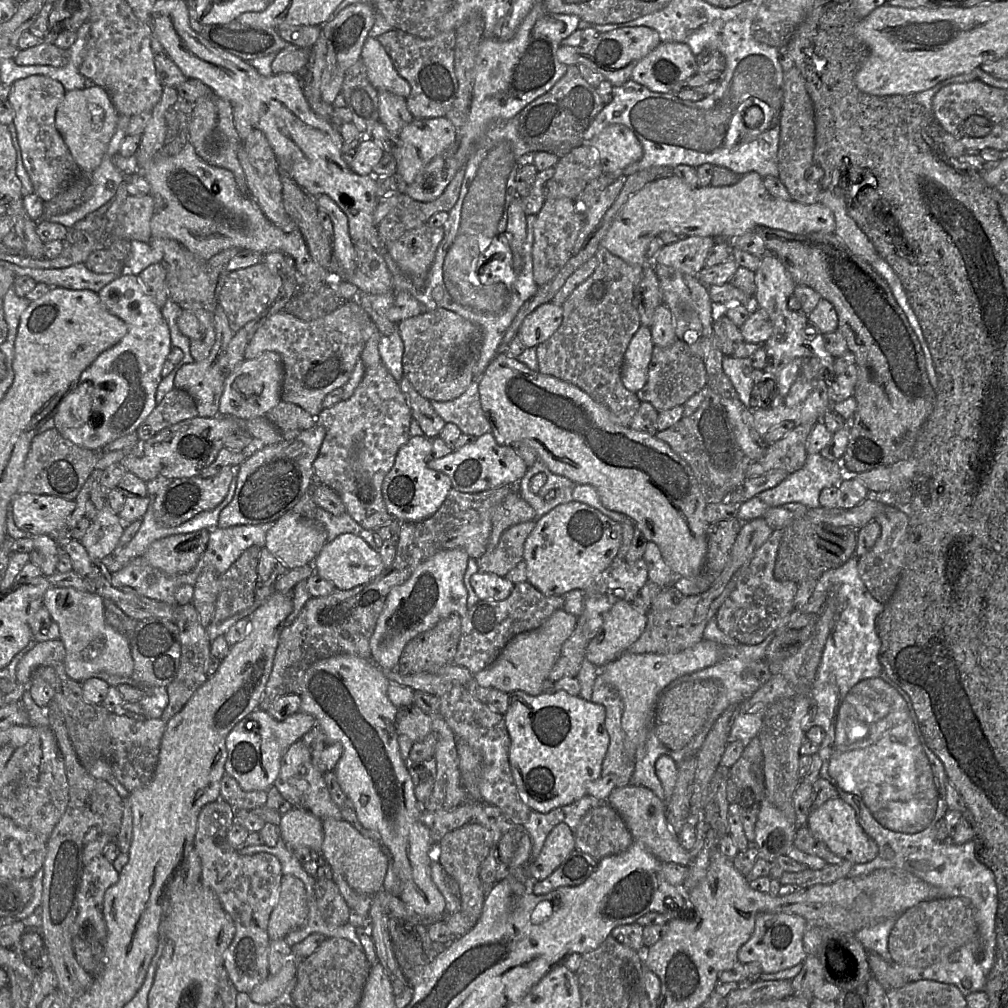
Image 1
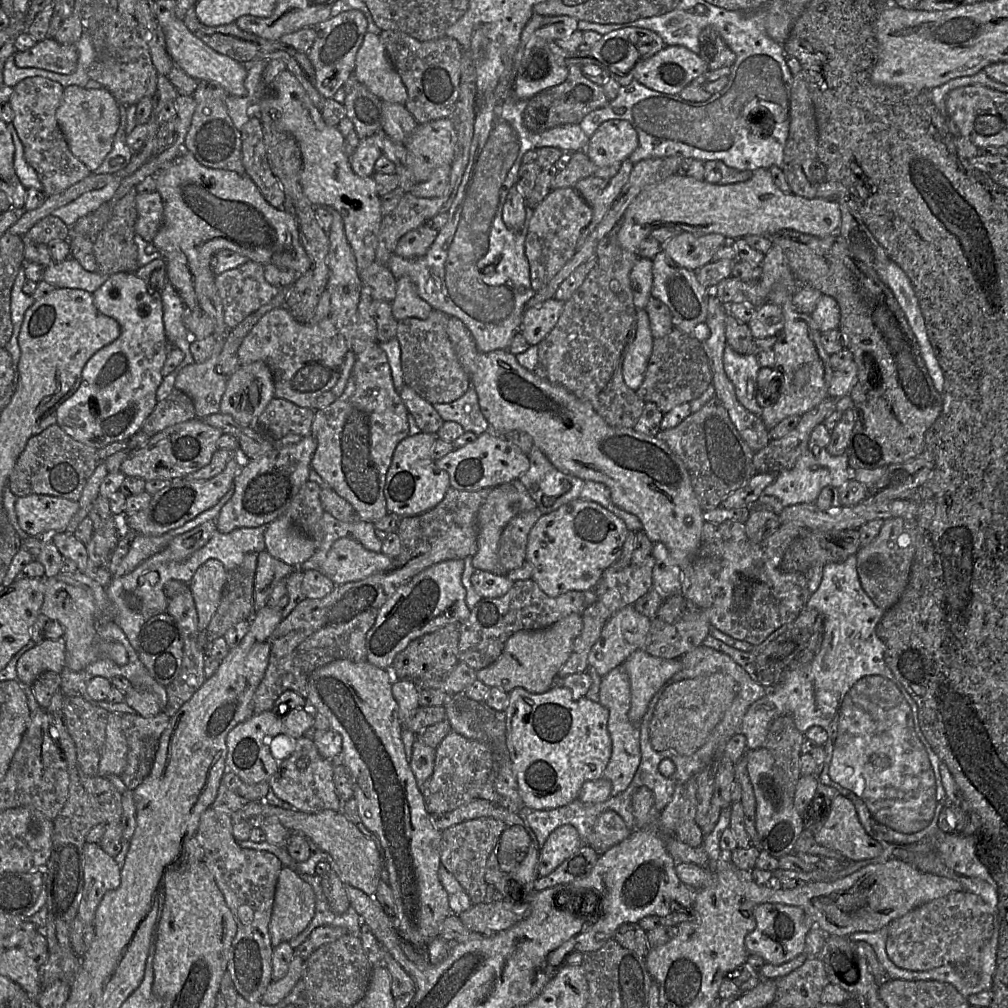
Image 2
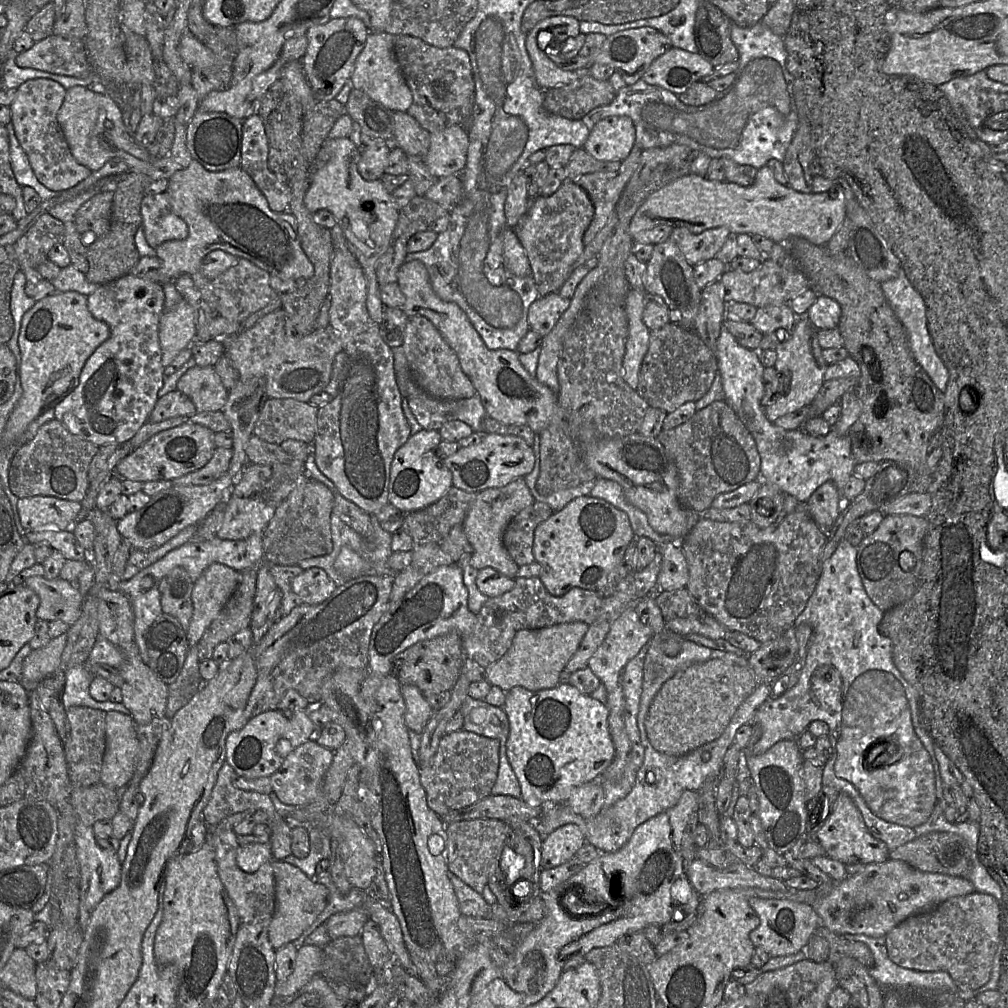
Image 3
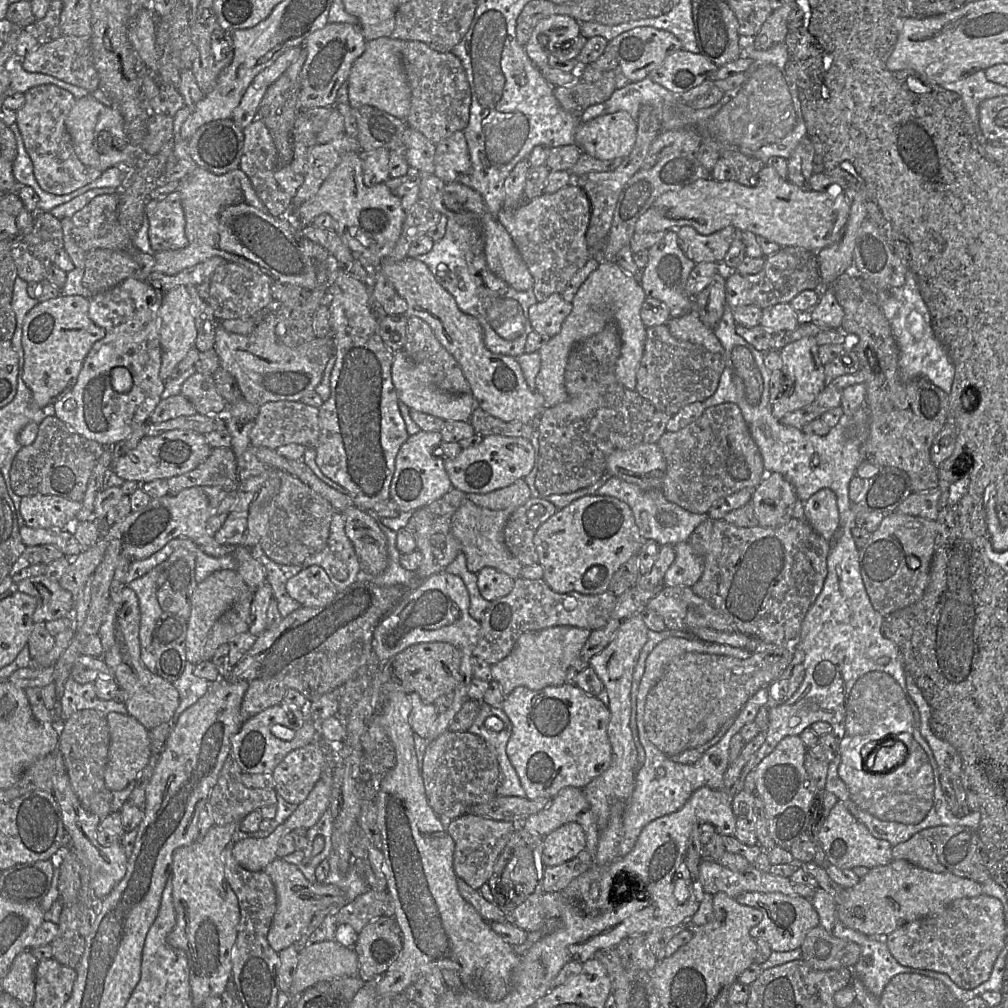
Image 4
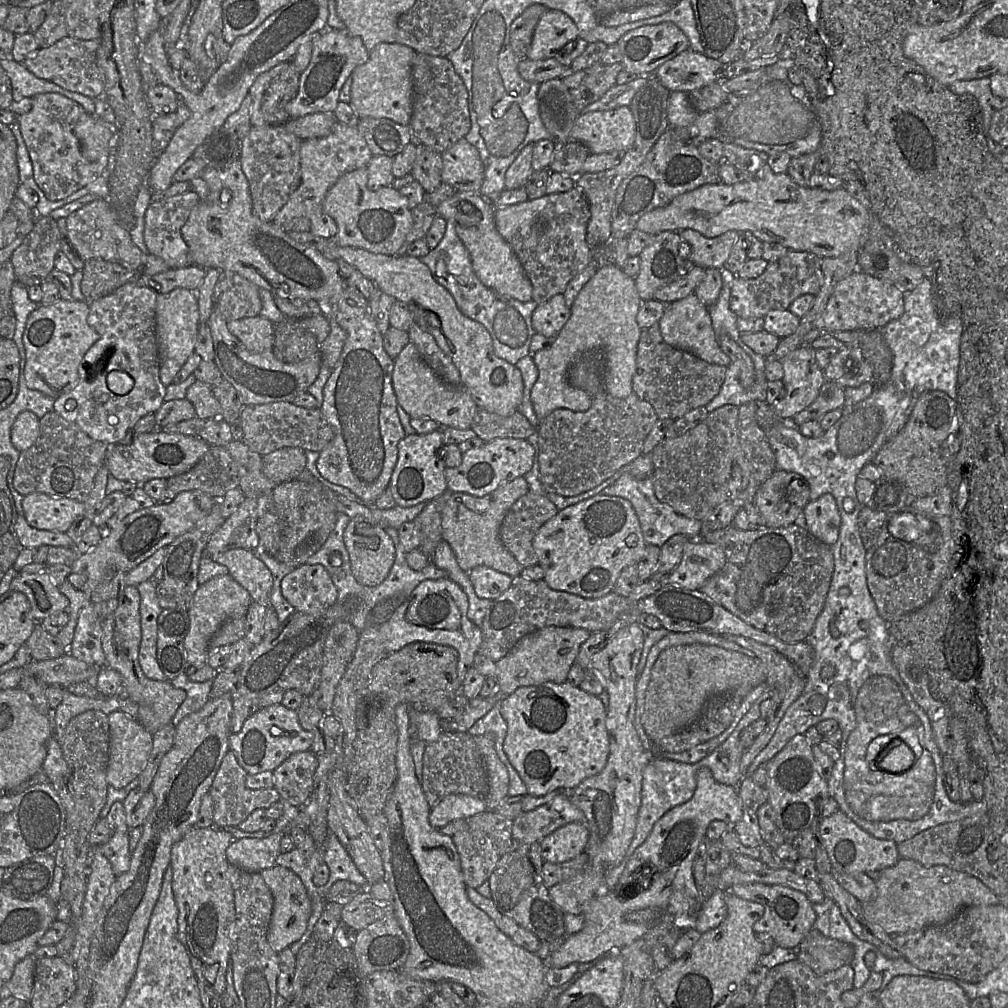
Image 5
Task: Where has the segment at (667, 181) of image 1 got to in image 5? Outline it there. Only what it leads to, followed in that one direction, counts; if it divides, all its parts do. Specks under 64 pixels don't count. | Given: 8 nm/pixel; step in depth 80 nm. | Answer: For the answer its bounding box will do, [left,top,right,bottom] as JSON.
[636,163,878,257]

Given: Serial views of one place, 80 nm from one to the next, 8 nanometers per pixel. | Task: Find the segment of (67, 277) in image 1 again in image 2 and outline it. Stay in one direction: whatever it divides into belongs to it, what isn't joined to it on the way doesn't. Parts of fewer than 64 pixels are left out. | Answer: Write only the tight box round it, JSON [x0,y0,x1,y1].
[43,257,109,294]

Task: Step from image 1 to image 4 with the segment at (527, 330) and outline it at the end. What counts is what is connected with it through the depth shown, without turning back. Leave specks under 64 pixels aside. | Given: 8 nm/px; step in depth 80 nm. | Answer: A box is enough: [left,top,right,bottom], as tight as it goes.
[529,294,572,338]

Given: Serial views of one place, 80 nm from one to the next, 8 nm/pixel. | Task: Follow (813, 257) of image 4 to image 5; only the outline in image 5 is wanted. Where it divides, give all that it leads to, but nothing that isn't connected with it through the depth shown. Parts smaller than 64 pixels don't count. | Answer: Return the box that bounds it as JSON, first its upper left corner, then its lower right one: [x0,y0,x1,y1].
[720,250,822,318]

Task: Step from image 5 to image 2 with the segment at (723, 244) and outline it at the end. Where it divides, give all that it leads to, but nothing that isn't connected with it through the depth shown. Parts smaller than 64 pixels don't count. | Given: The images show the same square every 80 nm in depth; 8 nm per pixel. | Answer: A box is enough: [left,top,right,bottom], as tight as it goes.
[661,231,725,272]

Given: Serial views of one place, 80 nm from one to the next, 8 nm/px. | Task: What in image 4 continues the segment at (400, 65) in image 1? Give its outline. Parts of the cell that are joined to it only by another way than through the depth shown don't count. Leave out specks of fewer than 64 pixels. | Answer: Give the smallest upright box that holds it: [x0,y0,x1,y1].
[402,40,472,145]

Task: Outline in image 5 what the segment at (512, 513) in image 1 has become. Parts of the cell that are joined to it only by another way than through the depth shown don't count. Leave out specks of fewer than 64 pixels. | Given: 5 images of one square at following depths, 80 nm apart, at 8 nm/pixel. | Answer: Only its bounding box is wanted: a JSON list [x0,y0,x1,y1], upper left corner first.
[442,476,529,577]

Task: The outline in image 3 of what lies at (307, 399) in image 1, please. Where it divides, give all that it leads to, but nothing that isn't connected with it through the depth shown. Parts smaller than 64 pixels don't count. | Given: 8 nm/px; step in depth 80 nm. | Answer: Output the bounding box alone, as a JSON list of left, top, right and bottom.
[222,309,342,403]

